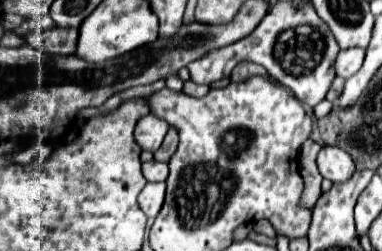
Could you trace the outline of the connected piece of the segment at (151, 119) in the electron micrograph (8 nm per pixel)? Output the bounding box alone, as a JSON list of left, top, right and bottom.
[134,115,168,153]

